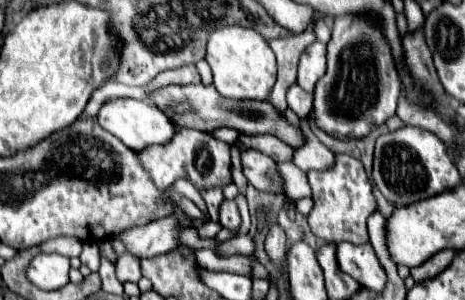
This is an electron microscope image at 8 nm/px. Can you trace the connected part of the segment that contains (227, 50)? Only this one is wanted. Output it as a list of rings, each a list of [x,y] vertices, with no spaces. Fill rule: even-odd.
[[[227,25],[215,29],[209,35],[205,59],[213,71],[213,85],[223,97],[267,99],[271,87],[275,85],[275,75],[277,75],[275,53],[255,29],[241,25]]]

